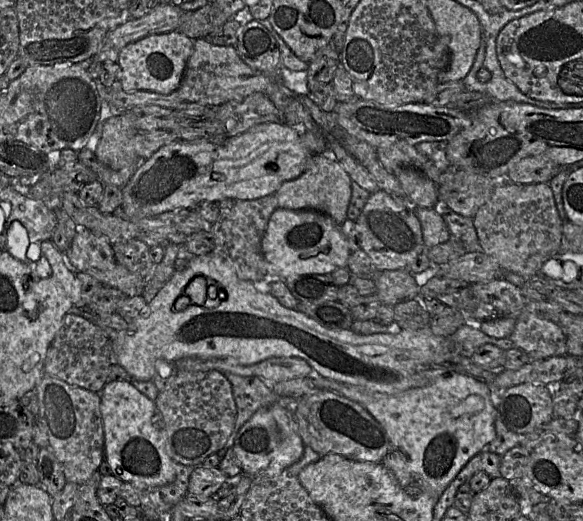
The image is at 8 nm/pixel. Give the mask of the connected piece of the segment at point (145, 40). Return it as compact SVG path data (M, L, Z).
M178 30L145 36L127 44L120 51L117 58L116 80L126 92L154 91L171 94L181 84L193 47L194 40Z

